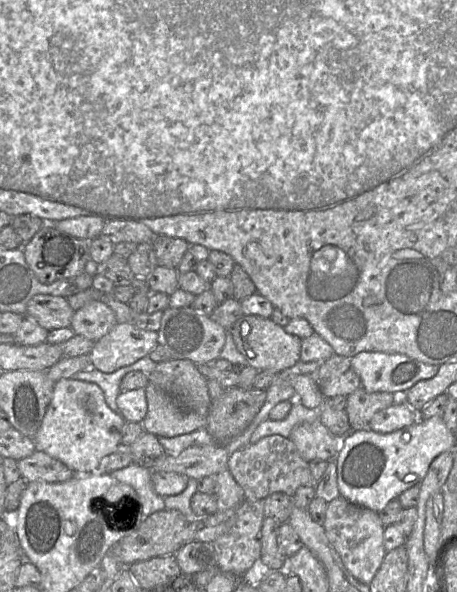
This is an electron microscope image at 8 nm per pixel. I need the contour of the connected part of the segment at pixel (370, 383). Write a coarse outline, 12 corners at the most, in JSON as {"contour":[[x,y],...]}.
{"contour":[[360,352],[351,366],[366,392],[405,393],[437,365]]}

